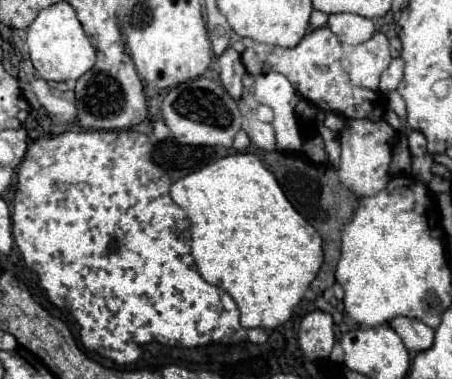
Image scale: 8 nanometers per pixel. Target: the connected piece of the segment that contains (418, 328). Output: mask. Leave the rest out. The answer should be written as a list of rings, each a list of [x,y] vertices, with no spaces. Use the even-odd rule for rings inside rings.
[[[395,317],[389,325],[399,333],[399,337],[403,339],[403,343],[409,351],[419,353],[419,351],[431,349],[435,331],[431,327],[427,327],[425,323],[421,323],[417,319],[409,319],[409,317]]]

